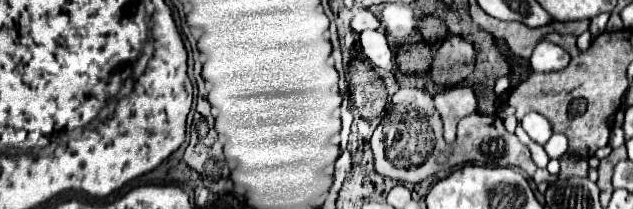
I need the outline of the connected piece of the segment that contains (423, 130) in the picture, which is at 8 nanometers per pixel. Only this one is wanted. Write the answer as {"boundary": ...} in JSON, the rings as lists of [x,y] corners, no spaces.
{"boundary":[[[400,88],[392,97],[390,109],[382,115],[380,125],[376,127],[370,145],[374,151],[376,171],[380,175],[392,177],[396,181],[408,181],[408,183],[420,183],[426,177],[432,177],[438,171],[448,171],[452,167],[464,165],[464,163],[480,163],[480,165],[510,165],[524,169],[530,177],[536,171],[536,163],[530,157],[530,151],[526,145],[520,143],[520,139],[514,133],[508,133],[502,125],[502,119],[496,115],[484,115],[484,113],[472,113],[464,117],[458,125],[458,139],[454,145],[446,145],[443,137],[443,124],[438,112],[427,117],[428,123],[404,123],[404,117],[414,121],[424,121],[424,111],[435,110],[433,98],[426,90],[417,88]]]}

